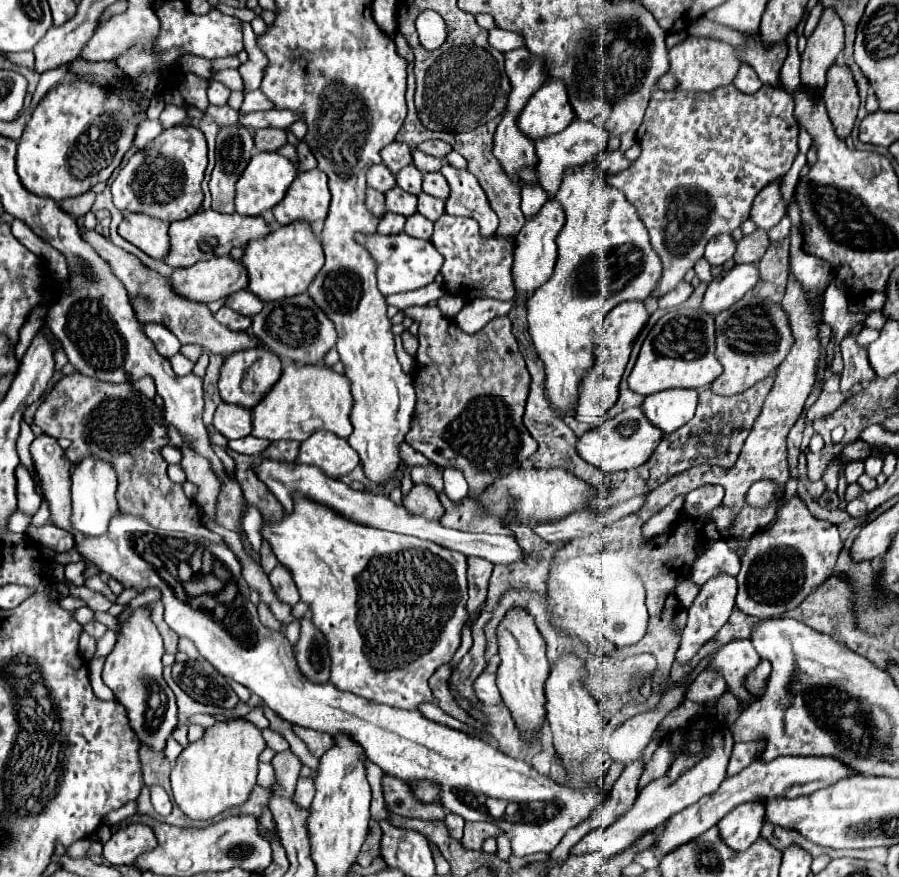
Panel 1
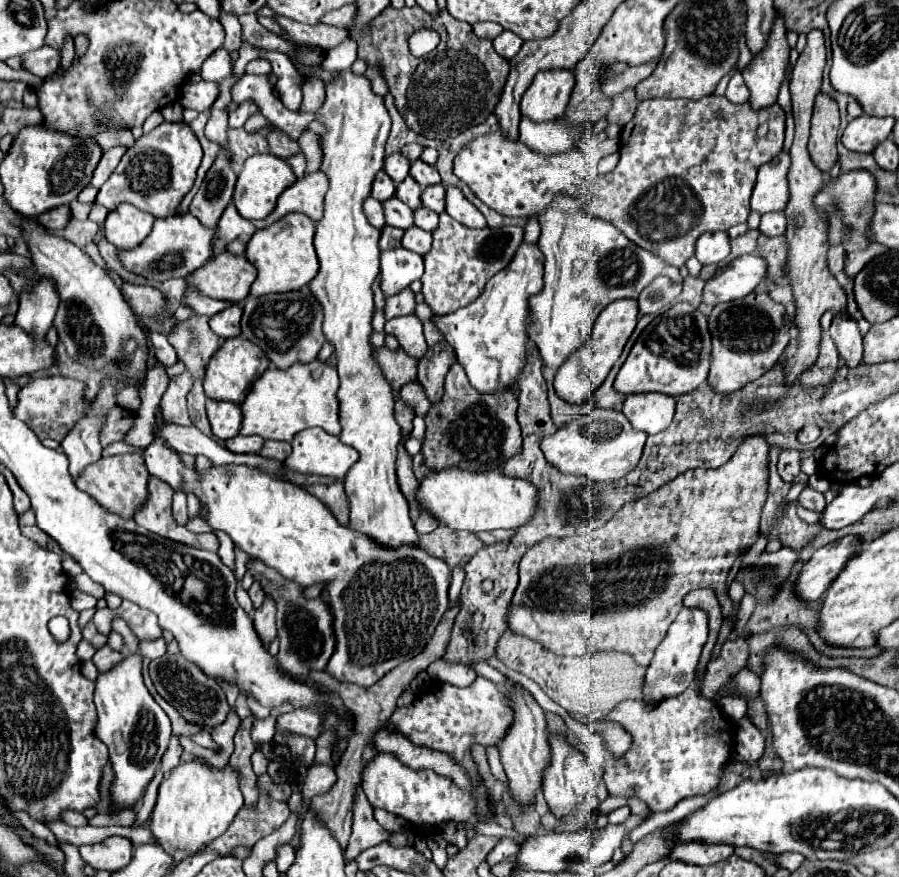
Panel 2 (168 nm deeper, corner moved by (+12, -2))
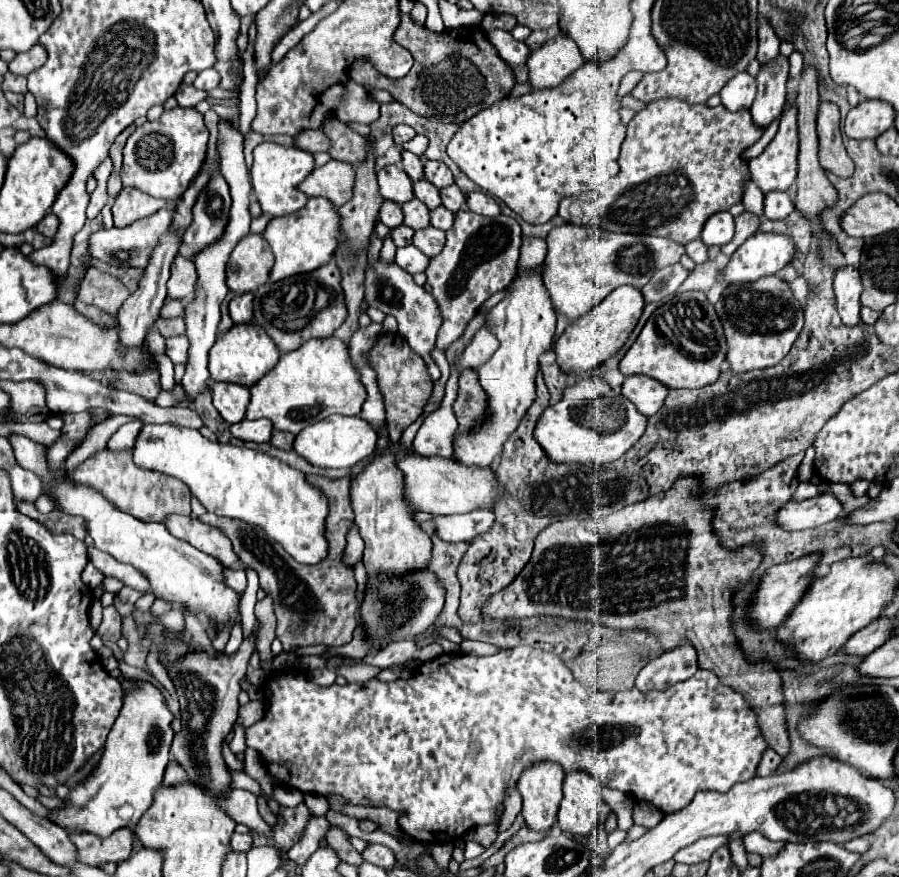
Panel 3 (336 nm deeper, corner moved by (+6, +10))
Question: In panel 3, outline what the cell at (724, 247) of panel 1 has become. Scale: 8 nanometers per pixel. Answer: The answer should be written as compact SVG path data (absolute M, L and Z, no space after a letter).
M730 212L712 214L702 228L702 242L706 246L724 246L734 236L734 218Z

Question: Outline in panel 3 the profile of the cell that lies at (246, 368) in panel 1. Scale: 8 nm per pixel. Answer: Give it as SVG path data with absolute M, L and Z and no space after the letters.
M256 322L234 324L212 346L208 370L210 370L212 380L234 382L234 384L242 384L242 386L250 388L254 382L258 382L264 374L268 374L276 366L278 358L280 358L280 352L276 348L274 340L266 334L264 328L260 328L260 324L256 324Z

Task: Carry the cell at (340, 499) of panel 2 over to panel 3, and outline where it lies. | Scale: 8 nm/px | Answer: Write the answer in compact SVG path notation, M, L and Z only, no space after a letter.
M308 474L306 482L324 492L330 506L326 518L326 534L324 534L328 540L328 556L326 560L314 566L298 564L294 558L288 556L288 552L276 540L272 540L258 526L250 526L242 520L224 518L210 512L200 516L202 522L222 530L232 540L238 558L258 572L260 588L274 600L274 614L278 618L276 638L282 642L286 652L292 648L312 646L312 644L344 646L352 640L352 632L356 628L358 604L356 604L354 570L342 560L346 548L346 532L354 522L354 512L350 504L350 478L330 480L324 476Z

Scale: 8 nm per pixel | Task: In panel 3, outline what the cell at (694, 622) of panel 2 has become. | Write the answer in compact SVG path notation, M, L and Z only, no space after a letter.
M680 644L676 650L664 652L650 660L636 676L636 688L640 692L666 690L672 684L688 680L698 670L696 652L688 644Z

